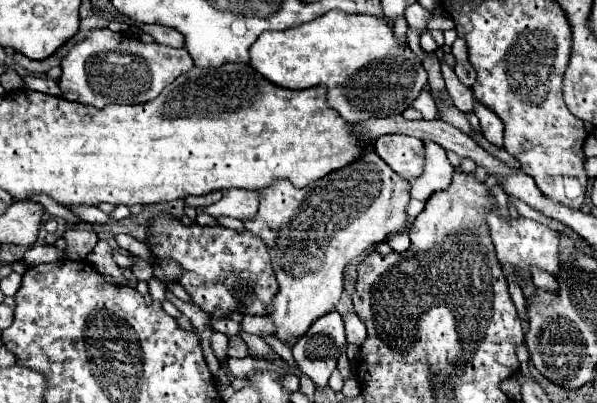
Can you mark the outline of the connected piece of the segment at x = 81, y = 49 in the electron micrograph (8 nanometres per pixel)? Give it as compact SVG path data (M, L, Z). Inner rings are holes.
M95 29L87 39L77 43L61 61L63 77L59 87L67 101L77 101L103 109L113 103L137 105L155 99L169 83L193 67L185 49L173 49L159 43L143 43L125 33Z

